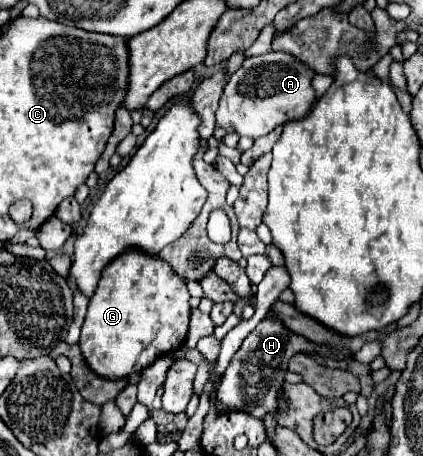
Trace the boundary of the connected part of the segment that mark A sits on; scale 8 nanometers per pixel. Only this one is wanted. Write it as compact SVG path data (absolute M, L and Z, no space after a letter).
M269 51L259 57L247 57L223 89L219 109L215 113L215 135L237 133L241 137L245 135L257 139L271 133L277 125L283 125L289 119L305 117L315 101L315 91L311 87L313 75L315 71L283 51Z

